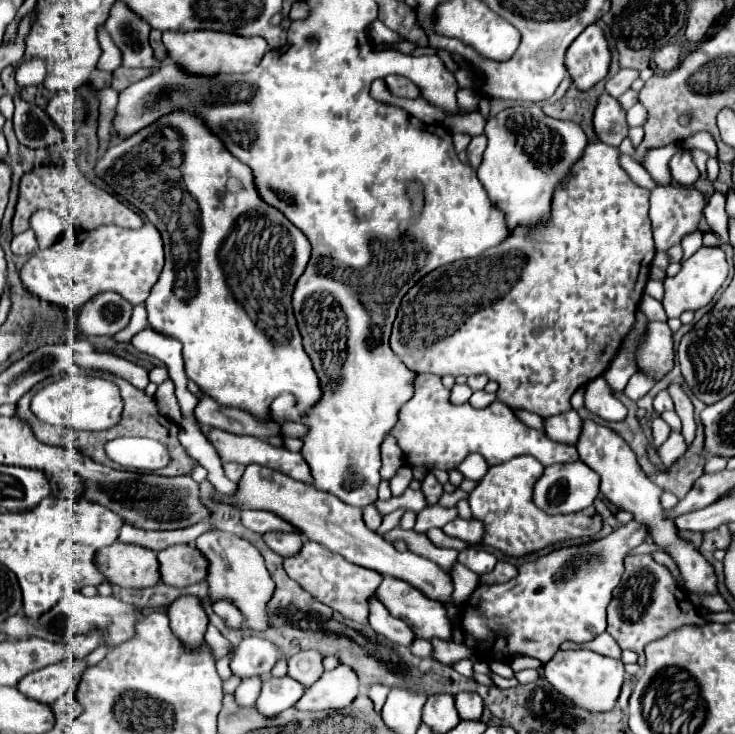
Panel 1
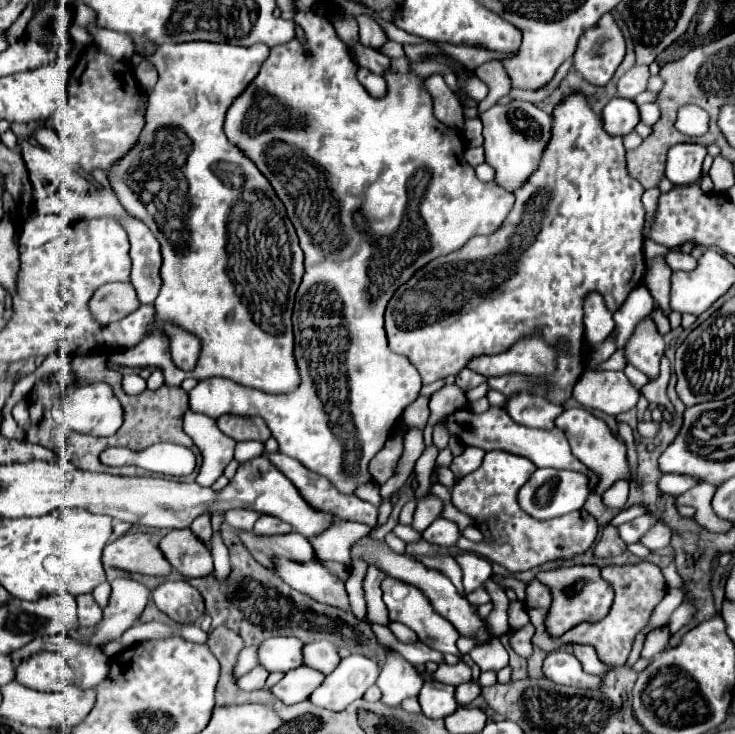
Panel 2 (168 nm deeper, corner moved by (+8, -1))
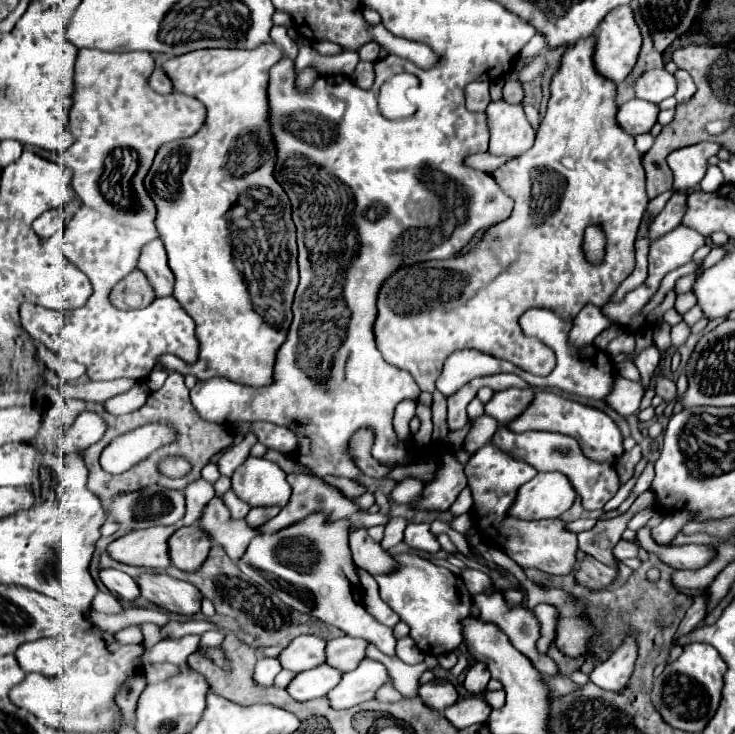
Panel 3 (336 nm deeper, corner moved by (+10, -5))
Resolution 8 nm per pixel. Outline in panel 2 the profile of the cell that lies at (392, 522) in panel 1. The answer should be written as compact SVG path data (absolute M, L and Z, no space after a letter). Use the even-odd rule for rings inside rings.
M444 386L440 390L436 390L430 398L430 418L428 418L428 424L424 428L424 442L426 446L432 444L432 428L436 422L440 422L442 418L446 418L450 412L456 412L456 408L468 408L468 400L466 400L466 394L456 386Z

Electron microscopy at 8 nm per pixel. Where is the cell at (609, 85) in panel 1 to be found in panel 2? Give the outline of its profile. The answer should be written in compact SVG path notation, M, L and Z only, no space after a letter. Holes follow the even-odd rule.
M634 66L632 70L628 70L620 78L620 82L618 82L618 96L622 96L622 98L636 98L640 92L644 92L648 88L648 80L650 80L648 66Z

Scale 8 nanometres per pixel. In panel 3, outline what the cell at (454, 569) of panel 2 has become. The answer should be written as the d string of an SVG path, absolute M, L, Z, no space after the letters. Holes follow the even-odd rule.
M366 530L350 534L350 550L354 564L366 570L374 578L388 576L400 568L398 560L388 550L384 550L378 542L370 540Z

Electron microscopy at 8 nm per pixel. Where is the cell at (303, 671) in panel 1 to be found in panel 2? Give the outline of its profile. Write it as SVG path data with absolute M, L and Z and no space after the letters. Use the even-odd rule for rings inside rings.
M328 640L306 644L304 646L304 664L320 670L322 674L330 674L340 664L338 648Z

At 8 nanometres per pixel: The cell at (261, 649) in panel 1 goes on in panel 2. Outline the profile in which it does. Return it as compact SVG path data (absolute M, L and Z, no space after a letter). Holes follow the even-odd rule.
M276 636L262 642L258 656L268 672L288 672L302 666L304 642L294 636Z

